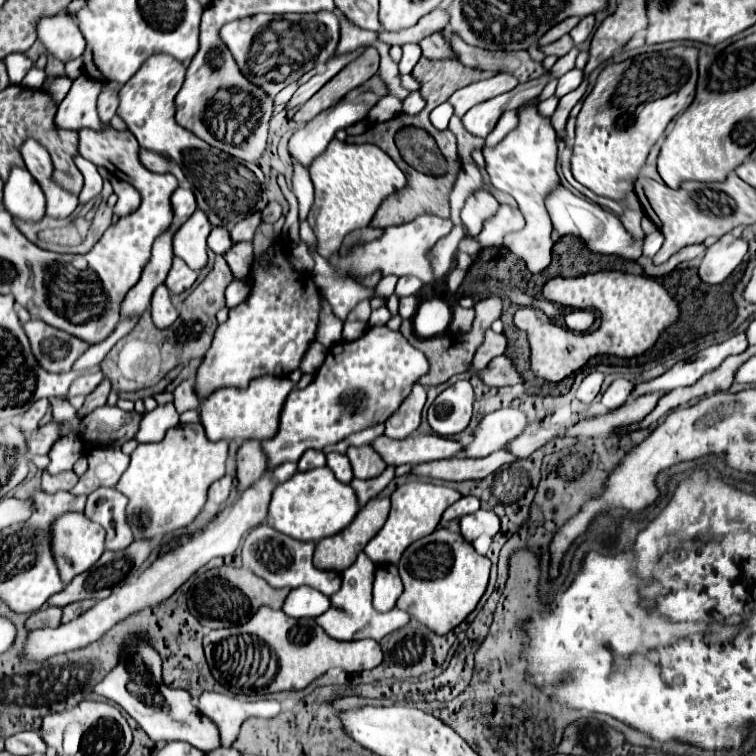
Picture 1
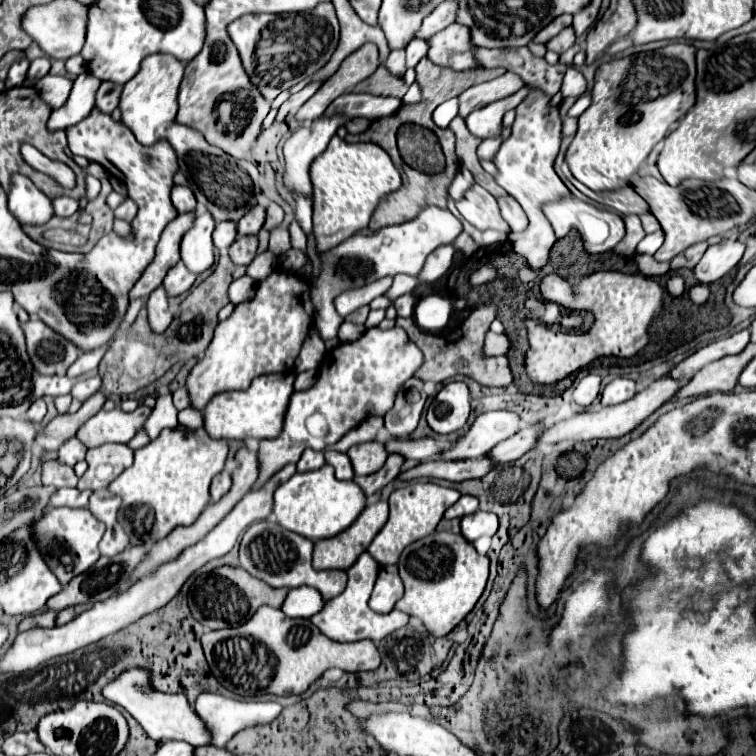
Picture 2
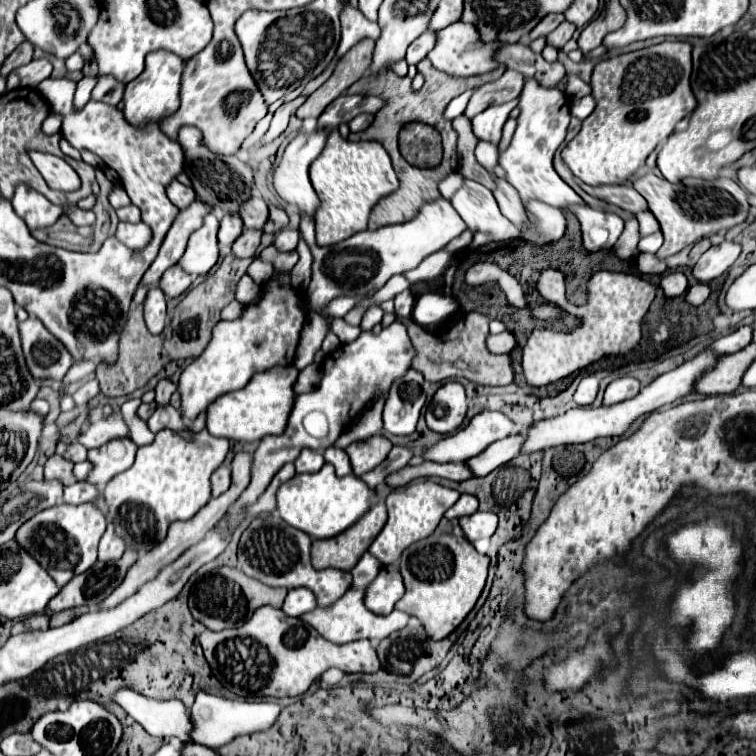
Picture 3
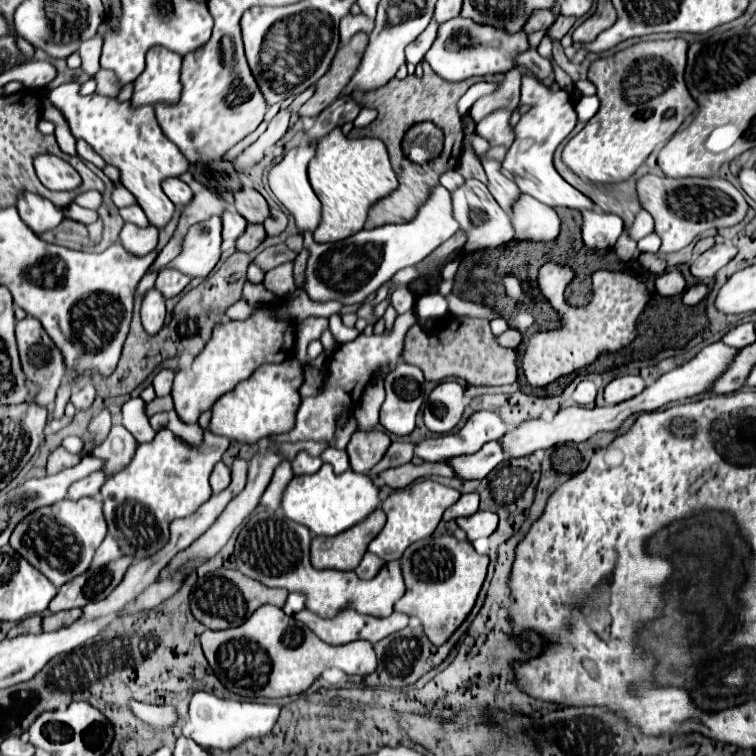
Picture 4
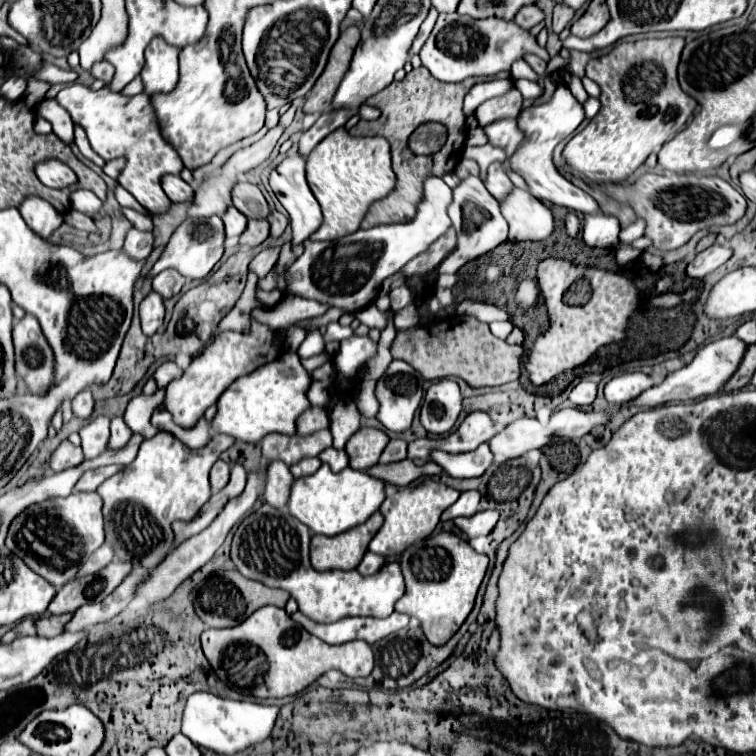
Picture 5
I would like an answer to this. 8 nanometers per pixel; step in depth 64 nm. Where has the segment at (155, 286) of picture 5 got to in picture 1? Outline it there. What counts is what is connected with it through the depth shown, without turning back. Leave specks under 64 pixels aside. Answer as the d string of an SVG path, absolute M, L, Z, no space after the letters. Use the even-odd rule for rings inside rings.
M174 256L172 268L170 268L168 278L166 278L164 284L168 286L168 290L172 294L182 294L184 290L192 288L192 284L196 282L196 278L198 278L198 274L192 268L188 268L186 262L180 262L180 258Z

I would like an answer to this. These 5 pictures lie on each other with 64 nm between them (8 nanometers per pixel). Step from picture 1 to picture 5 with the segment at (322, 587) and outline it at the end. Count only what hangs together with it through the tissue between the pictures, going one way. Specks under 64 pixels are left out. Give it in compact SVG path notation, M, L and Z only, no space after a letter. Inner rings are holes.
M264 504L236 528L230 558L242 576L290 592L300 610L316 622L336 622L344 616L384 618L394 612L396 600L404 594L404 578L398 562L386 562L372 576L360 576L356 570L316 572L308 558L310 538L308 526L292 518L286 508Z

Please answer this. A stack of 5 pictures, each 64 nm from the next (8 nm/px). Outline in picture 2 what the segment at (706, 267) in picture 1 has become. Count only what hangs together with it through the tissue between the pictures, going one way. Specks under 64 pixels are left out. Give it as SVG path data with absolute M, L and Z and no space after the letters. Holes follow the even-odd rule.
M724 238L722 242L710 246L704 252L698 266L694 268L698 282L712 284L724 278L740 262L740 258L744 256L744 250L746 246L740 240L732 240L732 238Z

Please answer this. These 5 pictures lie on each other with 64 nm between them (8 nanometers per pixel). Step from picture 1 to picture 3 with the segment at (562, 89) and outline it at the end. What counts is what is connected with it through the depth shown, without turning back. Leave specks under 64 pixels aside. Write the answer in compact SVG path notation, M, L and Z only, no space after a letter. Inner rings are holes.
M568 74L568 82L566 82L564 92L566 92L566 96L570 96L570 98L582 98L582 96L590 94L592 88L590 88L580 76L576 76L576 74Z

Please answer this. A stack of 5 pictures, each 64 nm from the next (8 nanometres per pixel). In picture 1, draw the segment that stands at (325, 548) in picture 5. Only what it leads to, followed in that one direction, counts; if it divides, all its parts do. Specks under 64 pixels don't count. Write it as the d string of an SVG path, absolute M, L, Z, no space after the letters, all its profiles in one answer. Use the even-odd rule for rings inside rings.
M372 498L366 506L362 506L356 514L356 518L336 536L328 536L324 540L320 540L316 544L316 552L314 552L314 566L322 568L322 570L334 570L334 572L342 572L346 570L356 556L362 552L362 548L376 536L376 532L384 526L386 518L390 512L390 498Z

